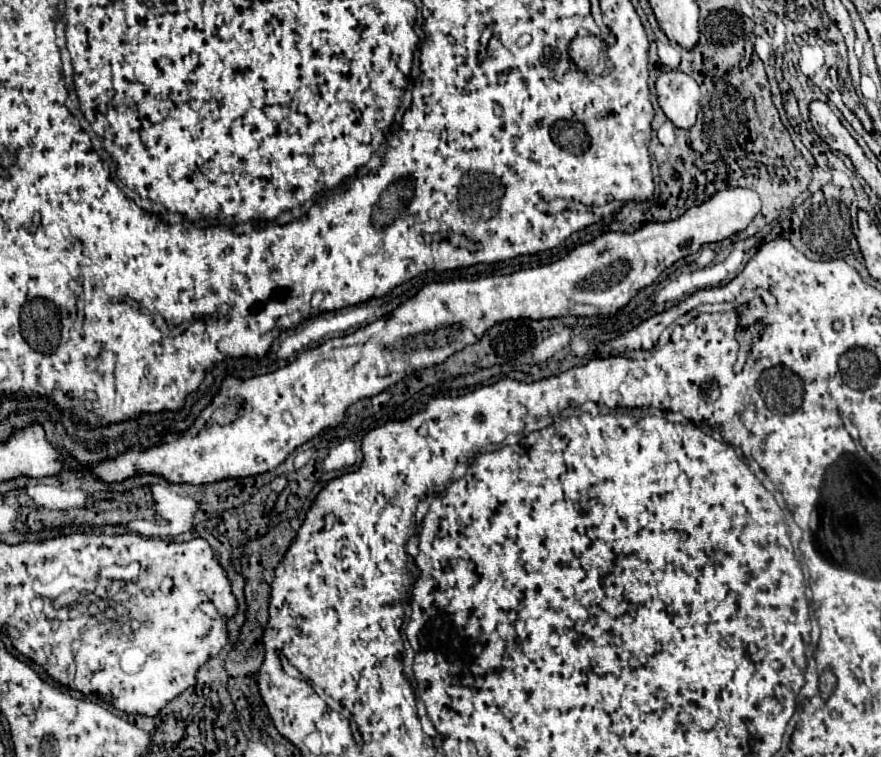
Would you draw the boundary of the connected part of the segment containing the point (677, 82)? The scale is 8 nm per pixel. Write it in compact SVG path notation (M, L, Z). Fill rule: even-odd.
M682 71L662 73L656 79L656 93L664 115L678 129L690 129L696 123L700 89L690 75Z

